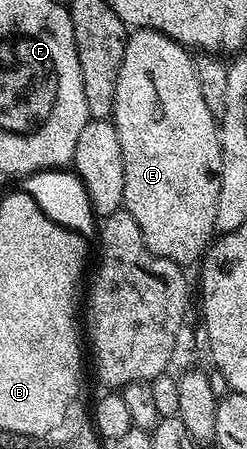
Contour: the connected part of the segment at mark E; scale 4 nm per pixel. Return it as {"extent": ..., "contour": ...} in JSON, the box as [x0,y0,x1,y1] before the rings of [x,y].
{"extent":[111,29,222,267],"contour":[[[153,29],[129,32],[126,55],[122,55],[122,67],[118,71],[111,120],[118,131],[122,167],[126,171],[123,208],[134,215],[138,227],[142,227],[146,247],[150,247],[154,255],[170,259],[181,267],[188,267],[191,261],[199,262],[208,252],[216,233],[214,215],[218,211],[222,147],[218,117],[206,107],[206,99],[202,99],[193,54],[174,39]]]}

